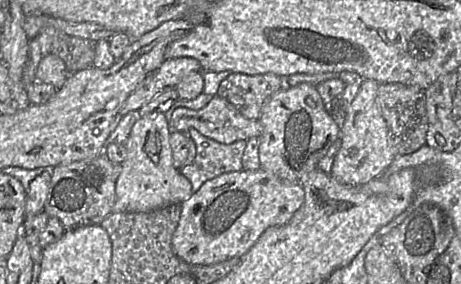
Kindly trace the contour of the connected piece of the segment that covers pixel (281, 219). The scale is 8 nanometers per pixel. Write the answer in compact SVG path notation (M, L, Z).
M261 168L232 171L205 182L193 195L181 203L181 215L172 237L174 253L193 265L212 265L246 254L270 227L287 223L305 200L301 183L282 179Z

